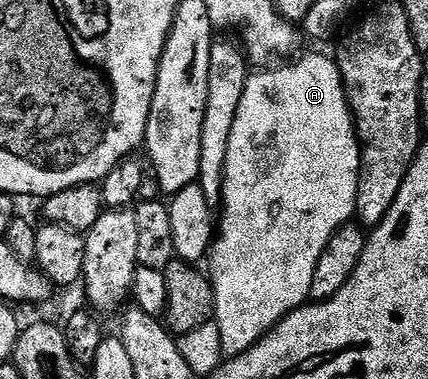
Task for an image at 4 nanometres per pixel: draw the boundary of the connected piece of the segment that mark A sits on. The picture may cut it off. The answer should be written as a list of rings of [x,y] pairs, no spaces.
[[[305,54],[294,57],[284,64],[272,68],[261,68],[250,73],[243,90],[243,98],[232,125],[230,143],[227,144],[225,174],[222,180],[222,196],[219,205],[219,233],[211,245],[213,258],[213,318],[222,337],[222,352],[226,359],[247,352],[266,332],[282,322],[293,310],[310,301],[311,280],[315,277],[315,264],[327,248],[327,240],[335,236],[341,226],[348,226],[357,213],[357,189],[361,183],[361,143],[357,141],[357,127],[353,124],[353,112],[345,95],[345,81],[341,79],[341,70],[332,57],[325,54]]]

